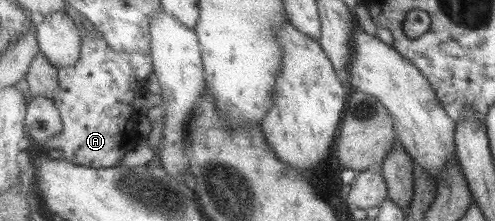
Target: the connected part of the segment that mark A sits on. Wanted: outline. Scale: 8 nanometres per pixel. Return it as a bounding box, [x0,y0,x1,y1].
[44,27,155,168]

